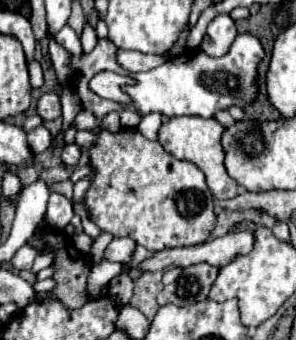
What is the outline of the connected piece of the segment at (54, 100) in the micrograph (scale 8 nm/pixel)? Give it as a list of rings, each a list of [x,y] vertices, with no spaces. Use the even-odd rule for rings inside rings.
[[[49,92],[49,94],[43,94],[37,102],[37,114],[43,118],[43,120],[55,120],[61,116],[61,104],[59,104],[59,96]]]

